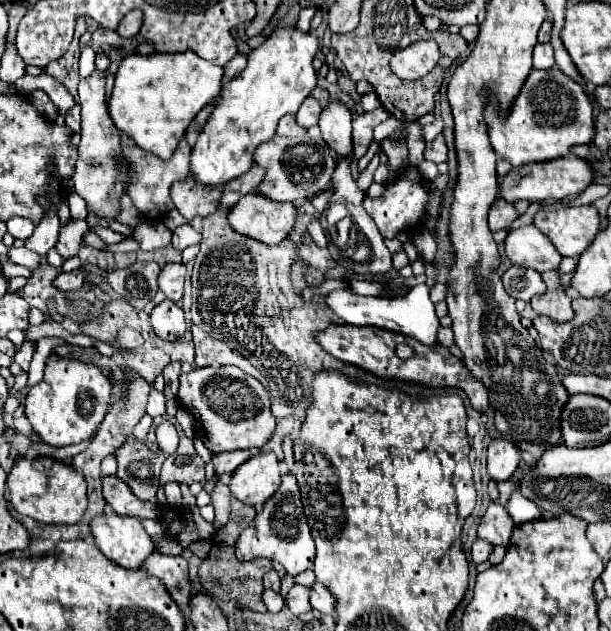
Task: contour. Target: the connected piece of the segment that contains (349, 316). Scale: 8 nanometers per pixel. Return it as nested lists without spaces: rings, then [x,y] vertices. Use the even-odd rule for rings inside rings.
[[[419,284],[413,286],[405,296],[401,298],[373,298],[373,296],[359,296],[351,290],[333,290],[325,296],[325,304],[343,320],[357,326],[377,326],[393,332],[407,334],[411,338],[417,338],[419,342],[433,346],[437,342],[437,330],[439,330],[439,318],[435,314],[433,302],[429,298],[429,286]]]

